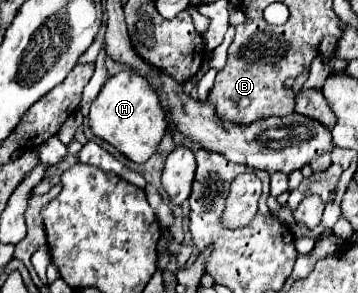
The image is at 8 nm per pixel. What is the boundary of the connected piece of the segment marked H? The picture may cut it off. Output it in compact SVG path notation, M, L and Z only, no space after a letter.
M132 72L116 74L104 84L98 98L92 102L88 120L96 138L112 144L120 154L136 164L144 164L158 150L158 144L168 126L156 92L142 76Z

